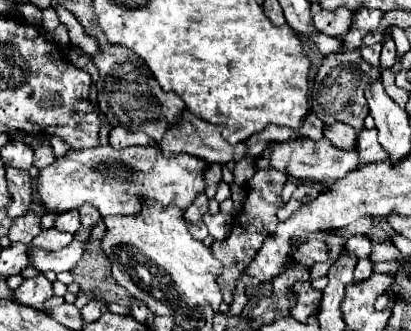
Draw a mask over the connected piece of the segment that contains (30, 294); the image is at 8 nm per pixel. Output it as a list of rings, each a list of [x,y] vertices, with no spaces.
[[[44,274],[28,278],[22,286],[16,288],[16,300],[34,308],[42,308],[42,304],[52,296],[52,282]]]

